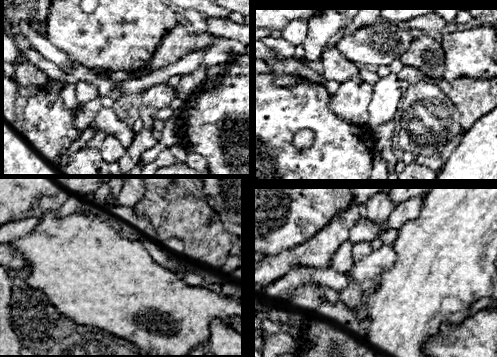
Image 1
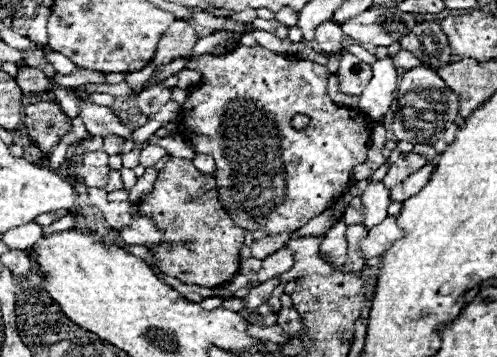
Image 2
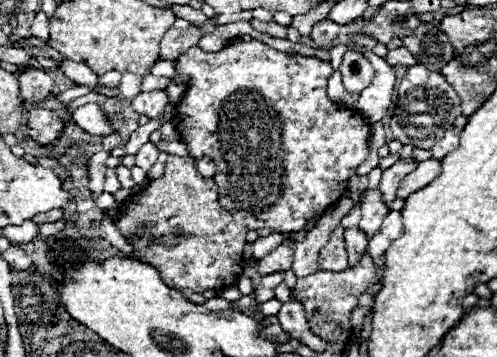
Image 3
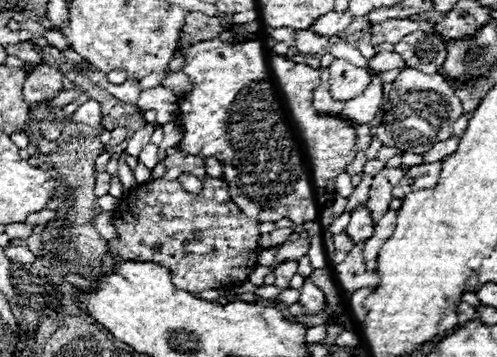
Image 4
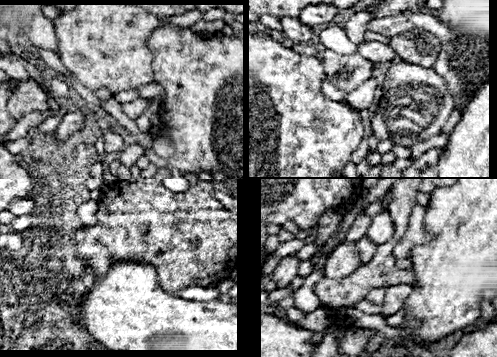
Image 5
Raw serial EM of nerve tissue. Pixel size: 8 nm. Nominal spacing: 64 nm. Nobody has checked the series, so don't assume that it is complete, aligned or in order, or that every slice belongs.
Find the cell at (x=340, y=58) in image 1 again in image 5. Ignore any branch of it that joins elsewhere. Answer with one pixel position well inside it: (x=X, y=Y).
(x=294, y=30)

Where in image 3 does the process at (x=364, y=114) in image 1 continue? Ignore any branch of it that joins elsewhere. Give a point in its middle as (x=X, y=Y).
(x=357, y=74)

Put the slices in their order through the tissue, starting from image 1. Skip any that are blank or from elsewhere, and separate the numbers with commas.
1, 2, 3, 4, 5

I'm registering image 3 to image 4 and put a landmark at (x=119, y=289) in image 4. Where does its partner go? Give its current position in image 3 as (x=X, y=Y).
(x=113, y=292)

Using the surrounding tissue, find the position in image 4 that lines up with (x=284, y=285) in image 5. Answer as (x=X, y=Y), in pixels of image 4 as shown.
(x=286, y=278)

